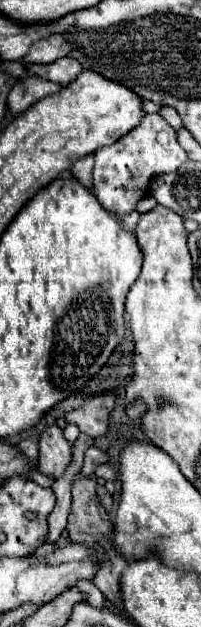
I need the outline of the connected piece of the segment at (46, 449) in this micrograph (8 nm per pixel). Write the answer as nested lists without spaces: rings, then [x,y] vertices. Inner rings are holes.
[[[58,425],[48,427],[40,437],[40,457],[38,469],[52,479],[60,479],[66,473],[66,467],[72,461],[74,445],[64,439],[62,429]]]

